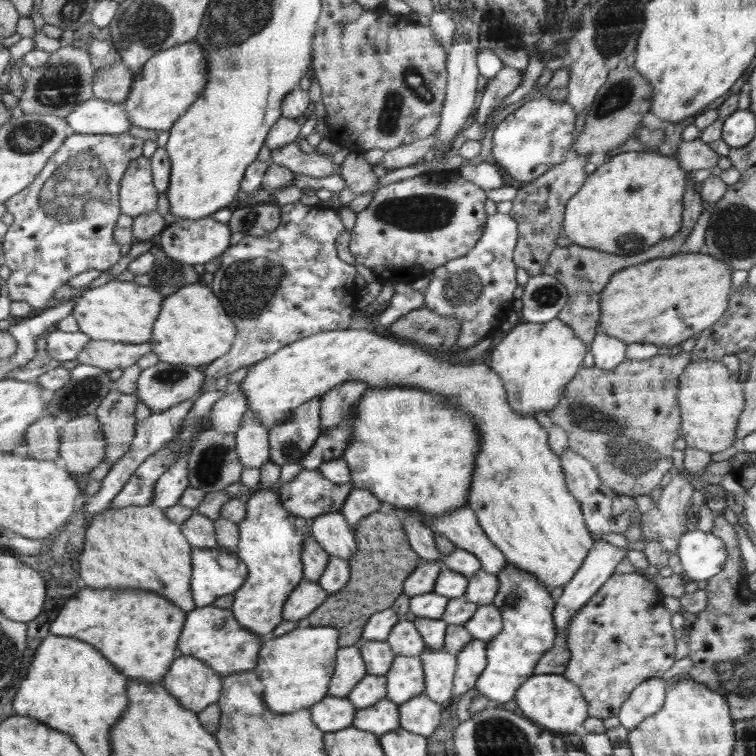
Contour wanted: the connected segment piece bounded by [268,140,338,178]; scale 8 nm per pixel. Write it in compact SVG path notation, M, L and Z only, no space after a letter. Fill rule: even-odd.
M294 140L277 150L271 150L268 163L288 168L299 175L312 178L327 178L338 175L338 165L334 164L331 156L317 151L306 154L299 147L298 140Z

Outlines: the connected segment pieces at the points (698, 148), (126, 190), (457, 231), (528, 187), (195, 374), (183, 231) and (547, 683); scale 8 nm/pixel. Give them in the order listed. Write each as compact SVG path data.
M700 139L680 142L676 155L681 161L681 168L687 172L700 169L711 170L718 165L721 158Z
M139 156L130 162L120 182L120 210L132 218L156 210L156 185L150 174L150 160Z
M426 174L418 177L392 182L380 187L365 210L357 214L354 228L351 230L349 249L355 262L372 269L378 283L408 283L428 275L442 264L448 263L472 251L478 239L484 234L486 212L486 190L473 181L458 178L458 182L434 184L426 182Z
M572 155L571 160L558 164L557 167L542 174L533 183L523 185L517 190L517 196L512 200L514 206L509 216L516 220L519 230L516 250L514 250L514 262L516 266L525 269L530 277L543 274L544 264L548 262L548 256L557 247L556 239L563 233L563 217L565 207L569 199L578 192L585 182L584 167L589 162L589 156Z
M158 361L140 372L134 396L156 414L199 396L204 384L205 372L198 367Z
M212 216L198 220L181 220L166 225L156 239L157 244L160 244L160 248L162 248L162 252L168 258L184 264L202 264L203 266L216 259L216 256L220 256L228 248L230 228L227 223L217 221Z
M560 674L533 675L521 685L512 706L522 711L524 716L529 716L536 724L562 733L581 732L582 724L588 718L588 704L582 696L582 691Z

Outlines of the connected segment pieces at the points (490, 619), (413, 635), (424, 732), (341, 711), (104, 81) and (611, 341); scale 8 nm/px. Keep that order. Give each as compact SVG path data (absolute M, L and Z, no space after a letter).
M490 603L478 606L476 613L463 628L473 636L473 639L490 643L504 630L504 620L497 605Z
M404 618L392 628L386 642L394 653L402 656L420 656L426 650L423 636L413 622Z
M425 694L401 704L402 728L420 736L430 736L440 726L440 704Z
M326 695L320 703L310 708L314 712L314 724L323 733L344 731L354 722L354 704L347 697L340 698Z
M124 61L110 65L110 68L102 67L100 72L96 71L93 82L94 97L122 104L130 94L130 88L136 77Z
M598 331L590 345L590 354L594 358L596 367L612 370L626 358L626 347L627 344L623 340Z

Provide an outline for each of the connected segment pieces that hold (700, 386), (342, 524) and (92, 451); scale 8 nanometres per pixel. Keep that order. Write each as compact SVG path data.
M692 359L681 376L681 390L677 392L682 405L681 436L690 448L706 450L716 458L737 440L737 426L745 410L744 383L738 381L738 373L726 368L718 360Z
M330 512L312 520L311 535L332 556L350 561L357 552L356 533L342 512Z
M95 415L72 418L61 428L59 461L70 473L90 473L104 454L106 439Z

